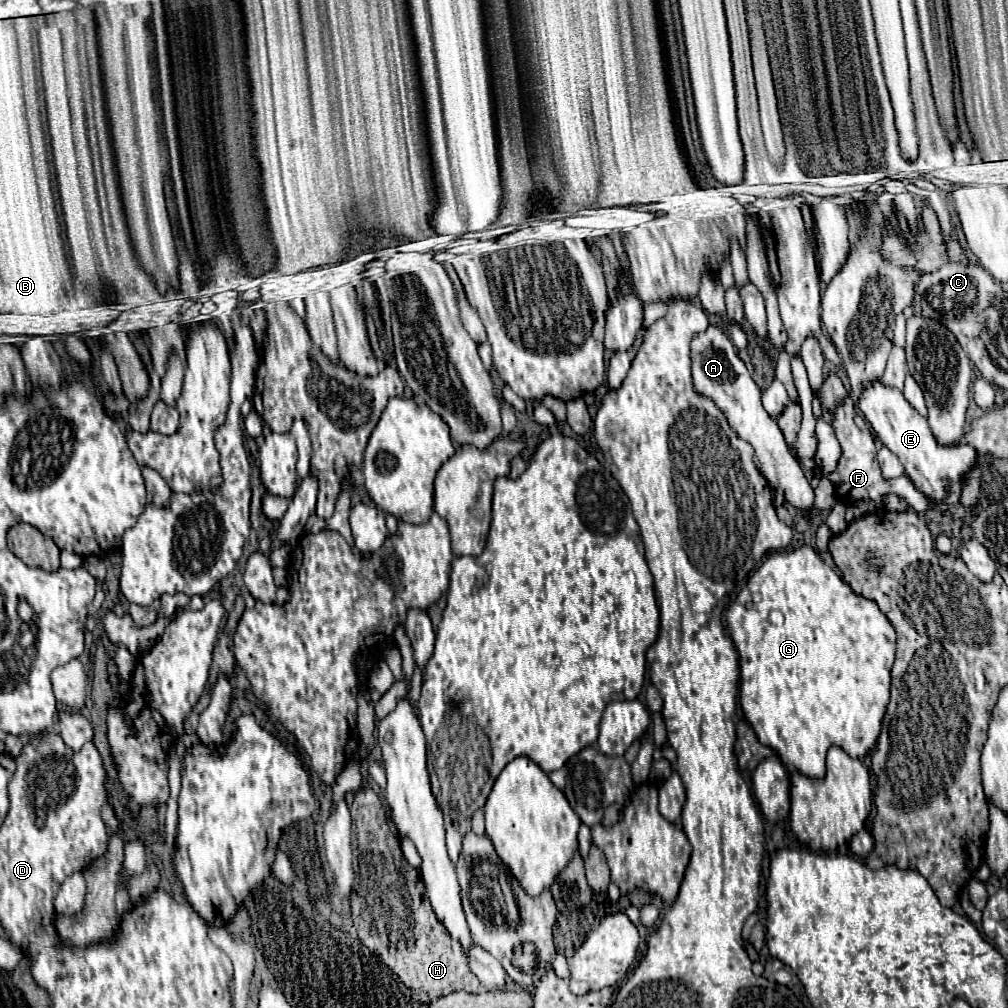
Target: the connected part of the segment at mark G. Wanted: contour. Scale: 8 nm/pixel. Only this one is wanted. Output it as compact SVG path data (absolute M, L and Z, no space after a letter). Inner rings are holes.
M801 546L795 552L769 554L769 558L761 564L761 568L757 568L749 576L749 582L739 592L739 596L736 596L727 606L725 624L735 642L735 648L739 652L739 666L741 666L739 702L741 702L747 722L753 726L761 744L773 748L787 766L793 764L801 774L805 774L809 778L823 778L825 754L831 746L841 746L853 758L865 758L865 754L873 748L873 744L879 736L879 730L881 730L881 722L883 722L885 708L889 702L889 686L891 686L889 674L891 674L891 666L893 666L893 658L895 658L895 630L889 624L889 620L881 614L881 610L877 608L875 602L871 602L863 596L855 596L853 590L849 586L845 586L845 582L839 578L839 574L833 568L829 568L813 548Z

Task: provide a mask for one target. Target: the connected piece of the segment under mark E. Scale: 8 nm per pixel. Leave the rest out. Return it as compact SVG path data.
M871 380L863 386L857 398L857 408L863 412L865 420L879 436L881 444L887 446L901 460L901 464L905 466L905 474L913 480L913 484L933 500L945 498L947 482L961 480L977 458L977 452L971 446L937 446L927 420L919 416L919 412L905 400L899 388L883 386L881 380Z

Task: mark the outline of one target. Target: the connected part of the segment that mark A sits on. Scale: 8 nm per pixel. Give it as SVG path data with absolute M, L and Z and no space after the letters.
M711 324L705 334L697 336L693 340L691 350L693 350L693 384L695 384L695 390L703 396L709 396L725 412L731 428L755 448L755 454L761 462L761 472L767 478L767 482L775 490L781 488L785 494L785 500L793 508L797 508L799 512L811 510L813 498L815 498L813 488L809 486L799 462L789 454L789 448L783 440L779 426L763 410L761 390L753 382L743 360L737 356L737 350L735 350L733 342L727 338L727 334L721 328Z

